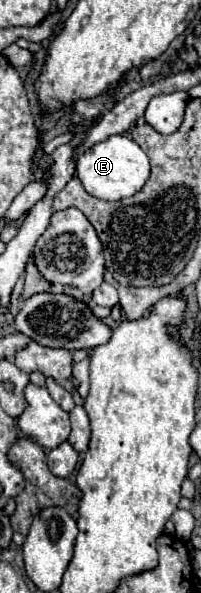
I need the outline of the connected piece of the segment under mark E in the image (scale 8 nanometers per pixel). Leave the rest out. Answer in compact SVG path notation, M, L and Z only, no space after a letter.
M111 135L109 139L95 143L77 159L77 177L89 195L105 201L119 201L131 197L145 185L149 179L149 159L131 137Z

